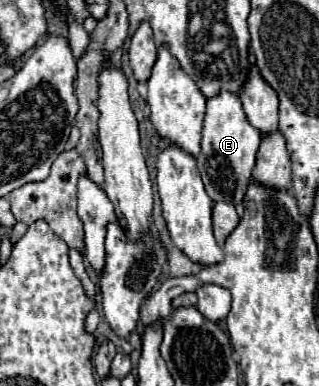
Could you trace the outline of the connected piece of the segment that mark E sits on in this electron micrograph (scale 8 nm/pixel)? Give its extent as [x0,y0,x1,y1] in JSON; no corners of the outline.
[198,90,260,204]

